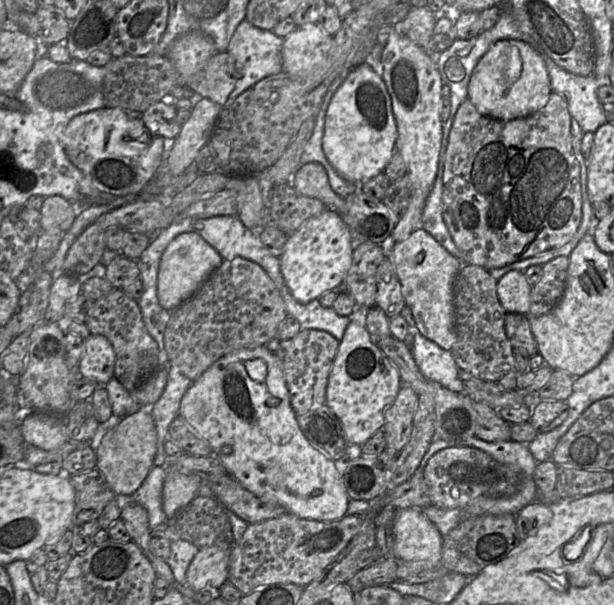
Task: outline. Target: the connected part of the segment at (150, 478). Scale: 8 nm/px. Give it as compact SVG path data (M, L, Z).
M154 465L142 485L128 497L147 510L151 529L161 527L167 520L162 506L162 491L166 474L165 467Z

